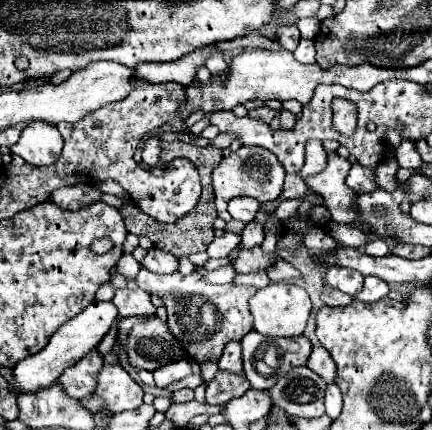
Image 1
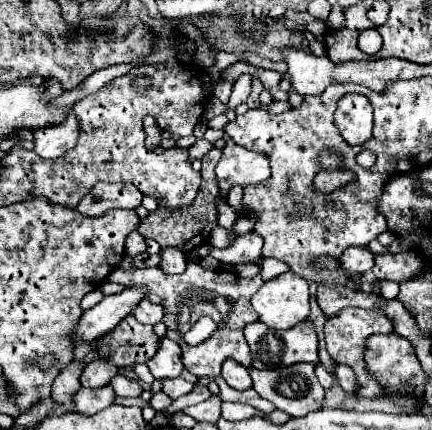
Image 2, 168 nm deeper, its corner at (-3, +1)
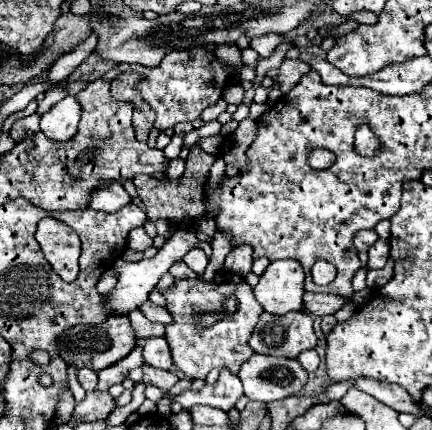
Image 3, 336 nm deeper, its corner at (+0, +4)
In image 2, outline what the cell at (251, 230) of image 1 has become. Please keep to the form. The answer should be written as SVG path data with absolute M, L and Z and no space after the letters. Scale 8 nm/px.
M249 231L245 235L239 235L235 243L227 249L213 249L211 257L219 259L221 263L257 263L261 257L263 239L261 235L255 235L255 231Z

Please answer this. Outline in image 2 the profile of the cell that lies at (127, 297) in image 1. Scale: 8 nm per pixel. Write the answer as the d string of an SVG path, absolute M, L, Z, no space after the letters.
M143 297L135 309L131 311L131 315L139 321L139 323L149 323L149 325L155 325L163 319L163 307L161 305L153 305L147 297Z

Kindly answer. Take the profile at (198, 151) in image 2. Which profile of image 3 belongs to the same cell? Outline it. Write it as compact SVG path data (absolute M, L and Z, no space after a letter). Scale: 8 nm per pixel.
M176 158L176 160L170 160L170 166L168 166L168 172L164 172L164 178L166 180L176 180L176 178L180 178L182 176L182 172L184 172L184 160L180 160L180 158Z

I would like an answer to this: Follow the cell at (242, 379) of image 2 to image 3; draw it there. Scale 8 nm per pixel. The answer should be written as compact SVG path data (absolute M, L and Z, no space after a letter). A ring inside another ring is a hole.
M222 370L220 372L218 382L212 386L205 385L204 392L202 390L195 392L187 390L178 396L171 397L165 394L164 397L171 402L180 402L183 410L188 410L188 406L196 404L204 404L220 408L224 412L228 412L230 408L236 406L236 402L244 396L242 392L242 382L236 374L232 374L230 370ZM208 388L208 392L206 392Z

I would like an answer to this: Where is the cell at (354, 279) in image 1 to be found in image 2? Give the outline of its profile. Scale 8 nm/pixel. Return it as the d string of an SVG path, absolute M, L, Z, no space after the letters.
M347 247L347 251L339 257L339 263L343 271L347 271L349 281L353 281L355 275L363 275L373 269L373 255L365 247Z

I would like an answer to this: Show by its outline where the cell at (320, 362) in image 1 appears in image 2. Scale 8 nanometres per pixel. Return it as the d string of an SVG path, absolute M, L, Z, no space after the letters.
M335 365L333 375L337 377L337 383L343 387L343 391L351 393L355 389L355 373L353 373L353 369L349 369L345 365Z

